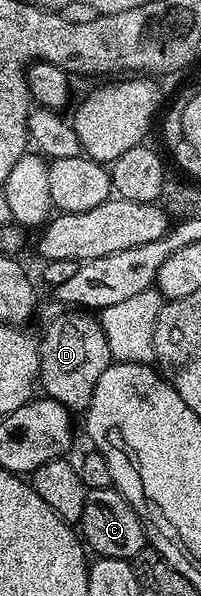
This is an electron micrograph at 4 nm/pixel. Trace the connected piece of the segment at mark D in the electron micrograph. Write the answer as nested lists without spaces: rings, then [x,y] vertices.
[[[80,308],[63,311],[44,330],[40,344],[40,377],[38,386],[47,397],[62,404],[69,412],[87,411],[98,376],[106,372],[114,359],[110,344],[106,344],[106,332],[102,332],[100,319],[95,313]]]

